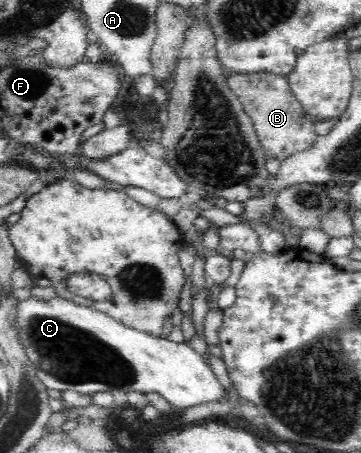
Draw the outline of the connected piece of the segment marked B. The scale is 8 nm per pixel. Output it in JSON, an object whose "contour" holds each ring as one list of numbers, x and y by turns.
{"contour":[[224,72,230,90,242,103,244,112,251,117,263,152,282,161,288,156,310,150,317,140,317,120,306,113,302,103,292,93,287,77,269,72,236,73]]}

